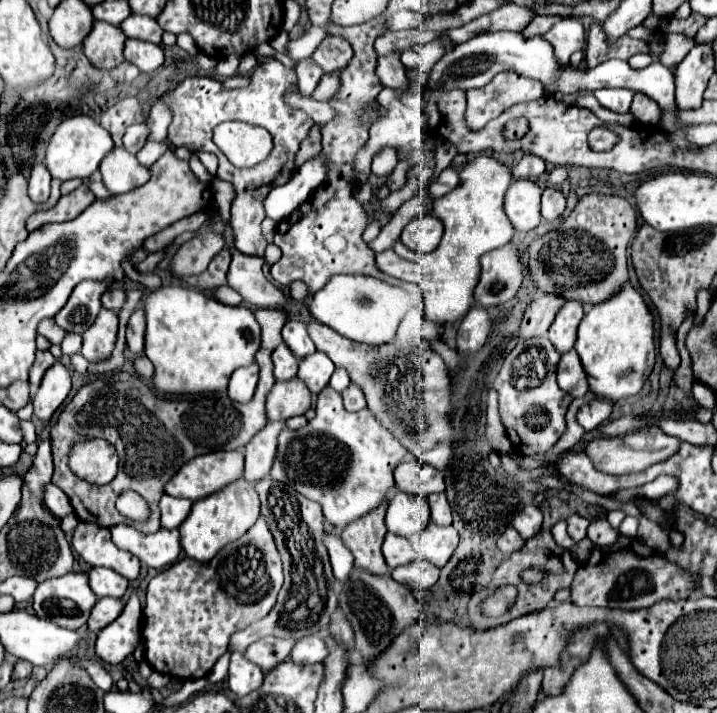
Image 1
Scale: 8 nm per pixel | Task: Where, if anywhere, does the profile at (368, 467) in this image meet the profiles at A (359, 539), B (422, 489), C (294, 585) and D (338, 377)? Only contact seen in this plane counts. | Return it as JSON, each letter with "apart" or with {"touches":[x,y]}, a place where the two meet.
{"A":{"touches":[364,513]},"B":{"touches":[393,472]},"C":{"touches":[301,495]},"D":{"touches":[334,389]}}

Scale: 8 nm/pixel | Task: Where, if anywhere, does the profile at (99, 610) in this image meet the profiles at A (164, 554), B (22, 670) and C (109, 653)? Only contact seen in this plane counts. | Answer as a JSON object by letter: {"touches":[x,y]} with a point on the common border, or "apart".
{"A":"apart","B":"apart","C":{"touches":[104,627]}}

